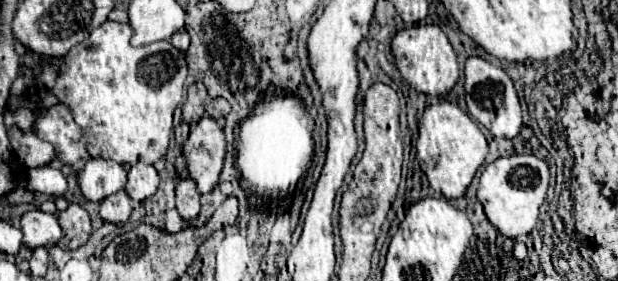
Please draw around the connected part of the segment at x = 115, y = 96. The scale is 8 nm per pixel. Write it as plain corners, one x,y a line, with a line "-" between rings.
111,20
91,30
87,40
73,46
69,54
61,58
59,76
51,92
71,110
77,126
83,130
87,150
93,158
111,158
119,164
135,164
143,158
147,164
155,164
167,152
169,136
173,132
173,112
183,98
187,62
185,54
181,54
181,50
177,50
169,40
135,48
129,44
131,34
133,30
127,24

